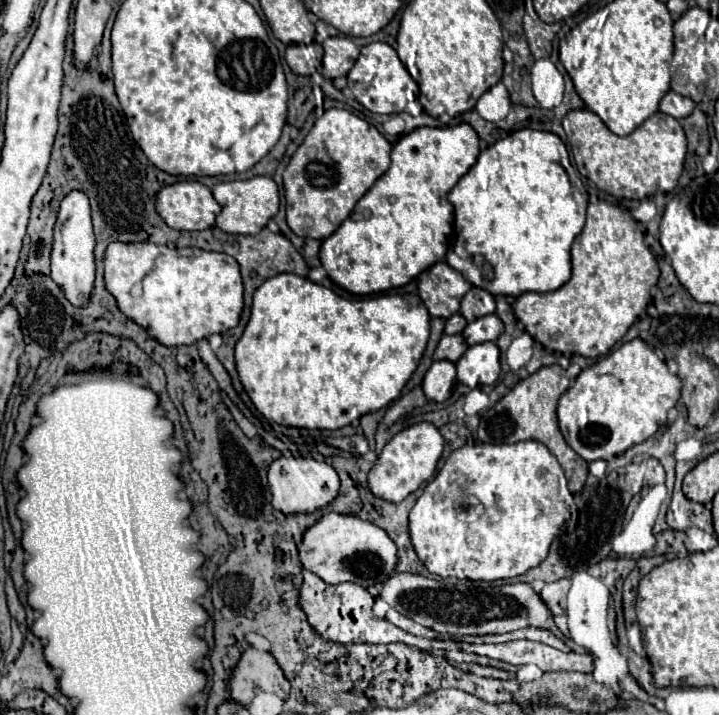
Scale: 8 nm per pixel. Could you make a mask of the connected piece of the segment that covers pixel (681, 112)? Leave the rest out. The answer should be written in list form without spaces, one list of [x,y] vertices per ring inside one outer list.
[[[671,90],[663,96],[663,100],[659,104],[659,110],[663,114],[669,114],[669,116],[673,116],[677,120],[679,118],[687,118],[693,112],[693,108],[695,108],[695,102],[691,98],[685,98],[685,96],[675,94]]]

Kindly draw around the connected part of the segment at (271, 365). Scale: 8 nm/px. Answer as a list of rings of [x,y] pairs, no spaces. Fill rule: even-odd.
[[[277,274],[267,278],[253,294],[251,318],[235,346],[237,374],[251,402],[267,420],[307,430],[337,430],[399,398],[423,356],[429,320],[429,312],[417,294],[345,300],[309,278]]]

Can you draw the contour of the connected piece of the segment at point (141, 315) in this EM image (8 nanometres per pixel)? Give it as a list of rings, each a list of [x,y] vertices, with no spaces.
[[[111,242],[103,258],[105,268],[105,288],[117,300],[119,310],[143,326],[151,338],[163,346],[195,344],[201,338],[209,338],[215,332],[225,332],[239,324],[243,310],[243,282],[239,274],[239,264],[221,252],[207,252],[201,248],[177,248],[159,246],[153,242]]]

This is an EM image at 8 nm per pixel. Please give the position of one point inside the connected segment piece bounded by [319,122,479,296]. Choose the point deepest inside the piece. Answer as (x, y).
(399, 228)

